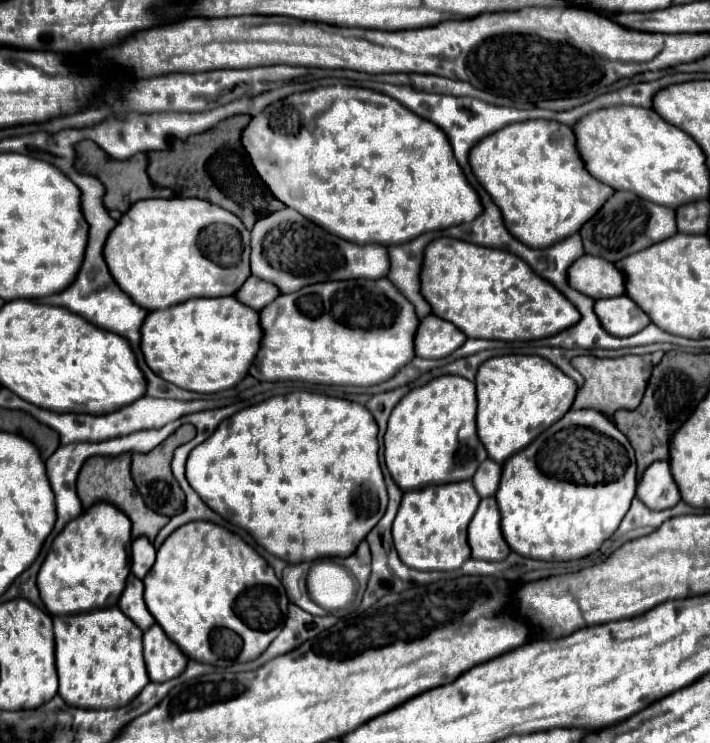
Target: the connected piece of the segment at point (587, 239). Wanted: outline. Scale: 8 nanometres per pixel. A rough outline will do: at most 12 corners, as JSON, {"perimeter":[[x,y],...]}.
{"perimeter":[[615,191],[579,229],[619,261],[677,233],[673,209]]}

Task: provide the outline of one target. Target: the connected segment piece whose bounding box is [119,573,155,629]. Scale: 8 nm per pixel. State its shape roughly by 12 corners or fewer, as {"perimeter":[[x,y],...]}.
{"perimeter":[[127,577],[121,611],[139,629],[155,623],[143,601],[143,581]]}

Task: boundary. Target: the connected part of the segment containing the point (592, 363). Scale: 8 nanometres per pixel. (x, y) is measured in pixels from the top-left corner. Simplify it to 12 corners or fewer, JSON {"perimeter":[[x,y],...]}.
{"perimeter":[[663,351],[573,357],[573,409],[637,409]]}

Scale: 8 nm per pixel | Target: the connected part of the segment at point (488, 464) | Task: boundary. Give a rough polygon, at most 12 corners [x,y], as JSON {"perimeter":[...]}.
{"perimeter":[[491,459],[479,465],[473,485],[479,497],[493,497],[501,465]]}

